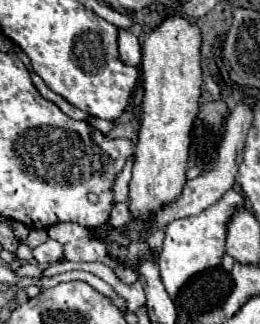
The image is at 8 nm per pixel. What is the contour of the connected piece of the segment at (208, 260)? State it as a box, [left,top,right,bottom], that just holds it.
[157,190,243,298]

